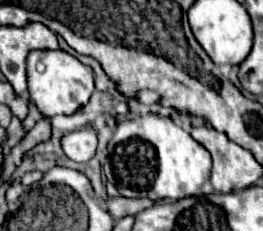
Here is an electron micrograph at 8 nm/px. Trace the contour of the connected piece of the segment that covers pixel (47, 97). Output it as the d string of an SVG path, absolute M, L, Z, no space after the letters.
M35 49L27 55L25 59L27 65L27 91L31 103L39 109L41 115L53 117L53 115L71 115L75 113L81 105L85 105L95 91L93 85L93 69L83 65L79 59L73 55L57 49Z

